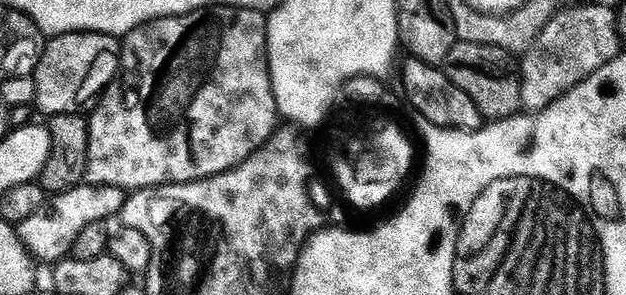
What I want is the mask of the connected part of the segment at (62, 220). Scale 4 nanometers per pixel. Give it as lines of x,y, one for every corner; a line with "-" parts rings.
73,185
67,191
53,194
39,211
26,217
17,226
18,235
33,260
55,265
61,259
69,258
71,251
68,250
79,241
80,234
87,227
92,227
111,215
112,218
119,216
120,210
124,208
125,192
119,187
83,186

